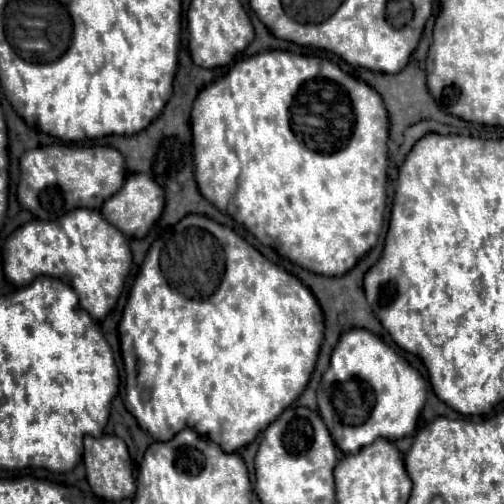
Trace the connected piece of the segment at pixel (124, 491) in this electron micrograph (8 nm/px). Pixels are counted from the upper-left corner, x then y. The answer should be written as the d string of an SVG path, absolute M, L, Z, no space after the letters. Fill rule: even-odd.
M103 435L103 437L87 437L83 440L85 469L87 469L87 481L91 485L91 491L105 501L123 501L135 495L135 481L133 481L133 469L131 469L131 457L127 451L127 445L117 435Z

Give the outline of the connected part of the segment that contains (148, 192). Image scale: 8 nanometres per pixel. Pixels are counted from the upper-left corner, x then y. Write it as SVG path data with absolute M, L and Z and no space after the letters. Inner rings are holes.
M135 173L135 175L129 175L127 177L125 185L121 187L121 191L117 195L109 197L103 203L101 213L105 215L105 219L109 219L109 223L113 223L127 237L141 239L155 225L155 221L159 219L163 207L165 207L165 193L163 193L163 189L157 183L153 183L153 179L149 179L149 175Z

